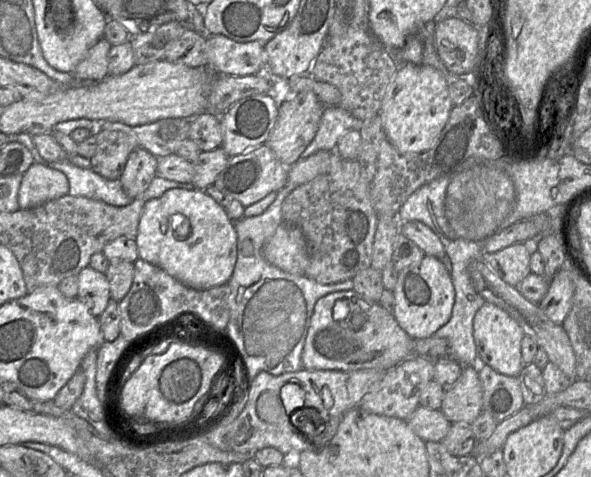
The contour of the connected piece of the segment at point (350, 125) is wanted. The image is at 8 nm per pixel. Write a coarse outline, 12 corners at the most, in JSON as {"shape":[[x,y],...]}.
{"shape":[[324,106],[318,130],[300,156],[335,151],[339,139],[360,130],[340,106]]}

